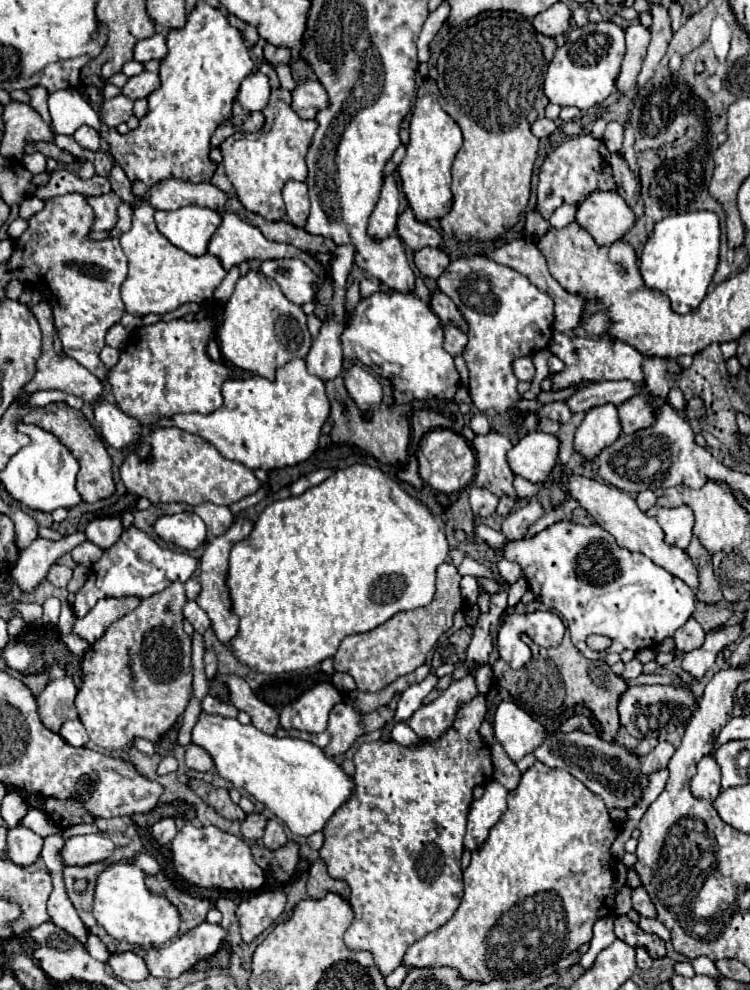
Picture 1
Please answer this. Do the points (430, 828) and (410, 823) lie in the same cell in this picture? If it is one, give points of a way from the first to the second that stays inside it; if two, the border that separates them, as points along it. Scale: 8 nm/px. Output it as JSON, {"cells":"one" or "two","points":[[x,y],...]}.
{"cells":"one","points":[[420,827]]}

